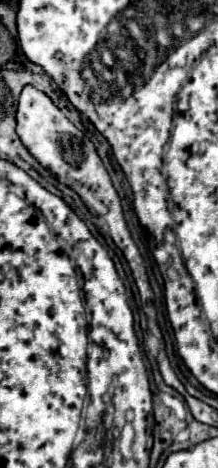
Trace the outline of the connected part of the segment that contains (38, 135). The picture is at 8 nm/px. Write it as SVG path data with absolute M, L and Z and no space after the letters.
M24 87L20 101L18 101L18 111L16 111L16 133L22 141L22 145L30 151L30 155L44 167L48 169L60 183L68 185L70 189L74 189L80 199L84 201L84 205L90 209L94 209L98 215L106 215L106 223L110 227L110 237L116 243L116 247L124 253L134 281L138 285L140 295L152 295L148 277L146 277L146 269L144 269L144 261L142 255L136 247L136 243L130 237L130 231L126 227L124 215L122 215L122 207L120 207L120 199L112 187L112 181L92 145L92 141L78 129L74 127L64 113L50 101L48 95L44 95L42 91L34 89L34 87Z

